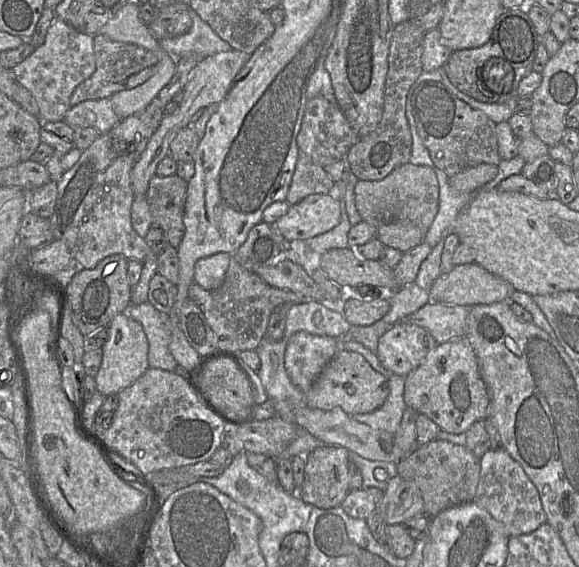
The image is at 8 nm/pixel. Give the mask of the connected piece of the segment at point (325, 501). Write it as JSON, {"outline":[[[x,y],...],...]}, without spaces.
{"outline":[[[323,444],[305,456],[305,479],[297,495],[306,503],[322,509],[341,506],[349,492],[350,452],[341,446]]]}

